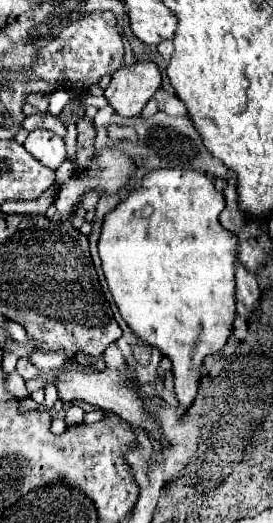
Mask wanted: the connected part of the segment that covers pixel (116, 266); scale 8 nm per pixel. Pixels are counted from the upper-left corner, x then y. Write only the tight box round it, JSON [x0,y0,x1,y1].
[99,169,237,409]

